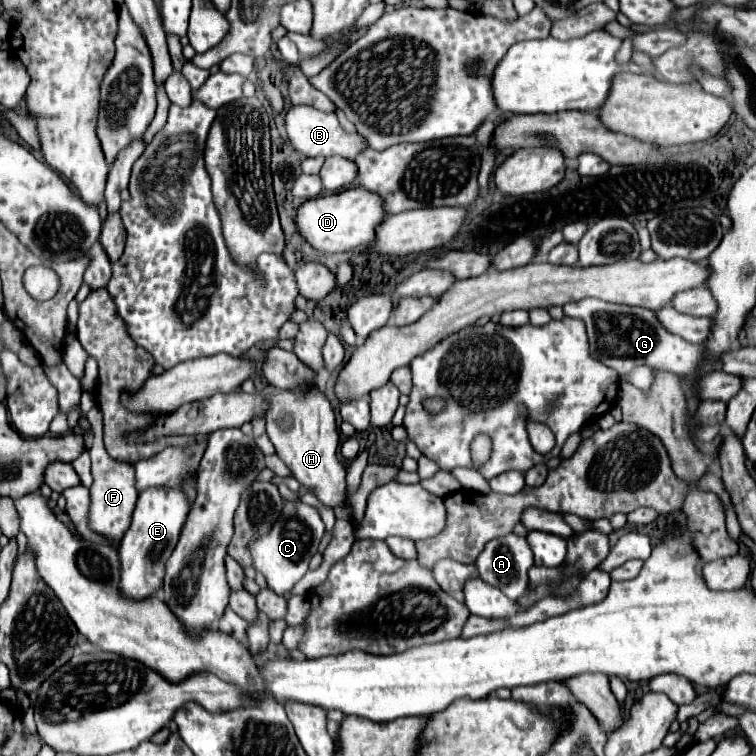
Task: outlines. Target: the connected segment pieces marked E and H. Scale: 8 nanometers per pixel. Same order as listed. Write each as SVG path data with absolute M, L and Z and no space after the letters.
M149 488L147 492L139 494L137 508L133 512L131 526L127 528L123 540L119 542L119 592L125 598L131 600L145 600L153 594L159 592L163 586L163 576L165 576L165 564L171 552L175 550L175 544L179 542L181 528L187 520L189 506L187 498L181 490L173 488Z
M267 386L263 394L271 400L265 422L267 436L271 438L279 458L289 466L293 478L297 478L299 484L307 492L311 492L323 506L339 506L345 500L345 466L337 458L339 432L329 400L315 390L297 396L293 392Z

